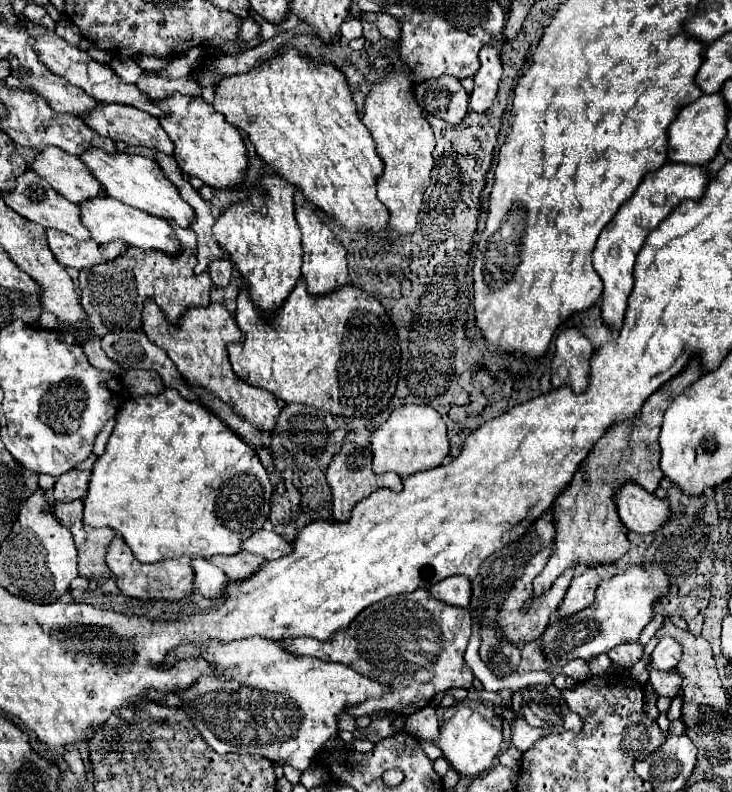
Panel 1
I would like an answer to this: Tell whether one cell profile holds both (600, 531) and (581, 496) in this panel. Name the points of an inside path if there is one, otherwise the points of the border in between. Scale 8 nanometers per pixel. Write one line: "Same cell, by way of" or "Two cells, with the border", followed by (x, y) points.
Same cell, by way of (593, 517)

